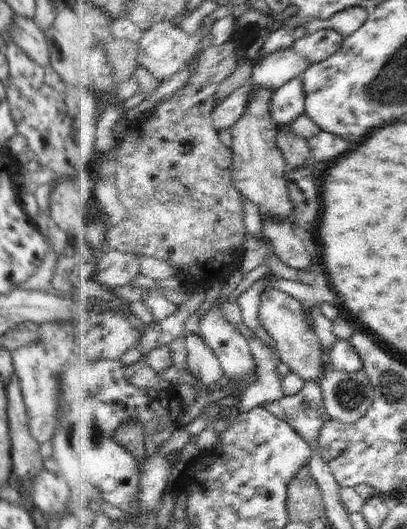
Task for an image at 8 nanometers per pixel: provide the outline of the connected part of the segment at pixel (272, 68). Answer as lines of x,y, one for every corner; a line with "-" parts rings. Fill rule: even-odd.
290,48
264,56
257,64
252,83
278,91
314,65
304,54

